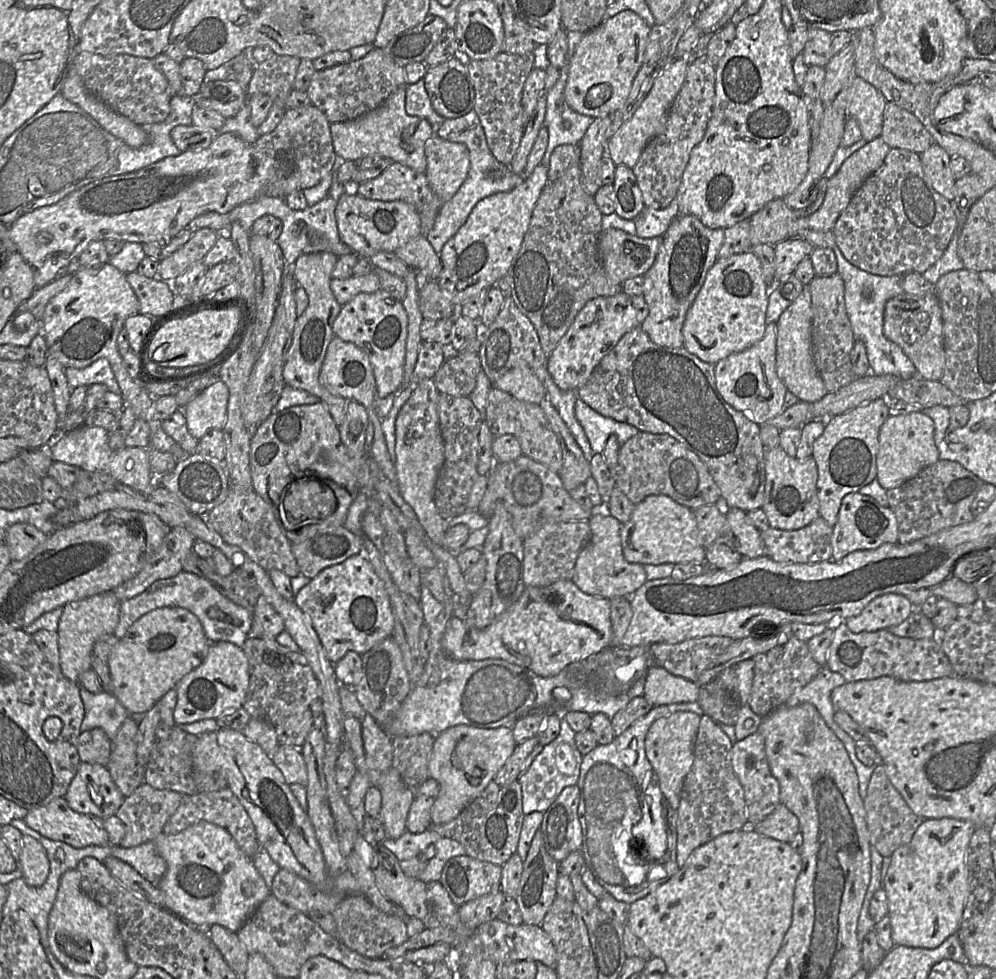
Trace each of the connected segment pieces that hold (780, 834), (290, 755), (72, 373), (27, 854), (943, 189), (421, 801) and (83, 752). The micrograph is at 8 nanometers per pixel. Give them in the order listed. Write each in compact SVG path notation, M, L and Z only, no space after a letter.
M782 803L764 820L750 829L786 843L791 842L800 831L798 818Z
M286 745L278 746L278 750L271 758L288 785L307 786L307 768L300 748Z
M100 358L85 368L66 367L65 376L72 389L79 386L103 384L108 391L121 395L119 384L106 358Z
M23 836L19 866L28 885L41 887L46 882L50 871L47 853L43 845L31 836Z
M938 144L920 154L920 162L932 187L945 199L952 202L955 197L955 178L950 168L951 156Z
M428 778L419 786L408 811L406 820L407 831L416 834L424 832L431 823L431 810L439 794L439 784Z
M101 728L81 732L77 751L81 762L106 766L111 753L111 740Z

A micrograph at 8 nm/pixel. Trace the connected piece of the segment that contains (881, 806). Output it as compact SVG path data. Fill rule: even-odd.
M882 764L874 767L863 805L870 845L882 855L883 859L890 857L899 847L908 844L915 831L925 820L909 808L901 794L890 782Z

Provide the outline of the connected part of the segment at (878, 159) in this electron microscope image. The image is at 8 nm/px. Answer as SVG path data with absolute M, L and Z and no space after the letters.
M877 137L848 157L835 175L828 180L826 195L821 207L810 216L797 219L797 230L832 232L838 217L848 206L854 193L871 174L881 167L890 149L881 137Z

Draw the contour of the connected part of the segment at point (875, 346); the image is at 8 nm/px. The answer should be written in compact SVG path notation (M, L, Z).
M837 246L833 248L837 259L837 274L844 282L846 312L856 341L865 345L870 373L891 374L902 380L919 377L917 370L901 348L889 341L883 333L884 310L886 302L902 293L902 276L879 276L863 271L849 263Z

